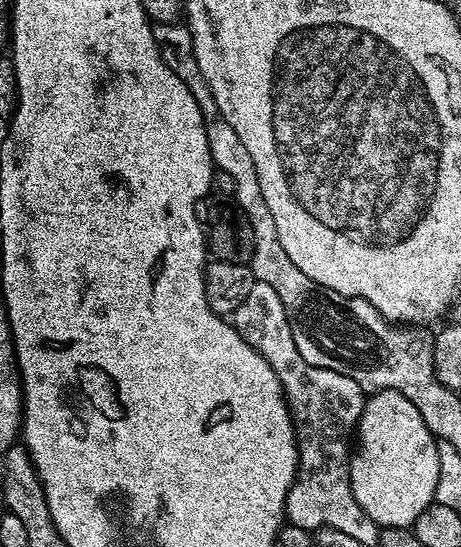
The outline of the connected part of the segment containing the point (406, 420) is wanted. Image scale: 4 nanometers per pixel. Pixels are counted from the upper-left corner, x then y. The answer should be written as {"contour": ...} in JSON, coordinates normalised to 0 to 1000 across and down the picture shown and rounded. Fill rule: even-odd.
{"contour":[[[813,715],[800,724],[772,775],[772,815],[764,824],[759,843],[759,885],[764,887],[764,901],[772,909],[772,916],[781,916],[781,931],[790,931],[790,938],[798,938],[798,945],[807,945],[807,952],[820,956],[822,965],[835,963],[883,963],[887,965],[902,952],[902,945],[911,945],[911,938],[920,938],[920,931],[941,918],[941,896],[946,894],[946,879],[954,872],[954,810],[952,804],[928,784],[928,777],[920,777],[920,762],[911,755],[911,748],[902,740],[894,740],[894,733],[885,733],[885,726],[876,726],[863,715]]]}

